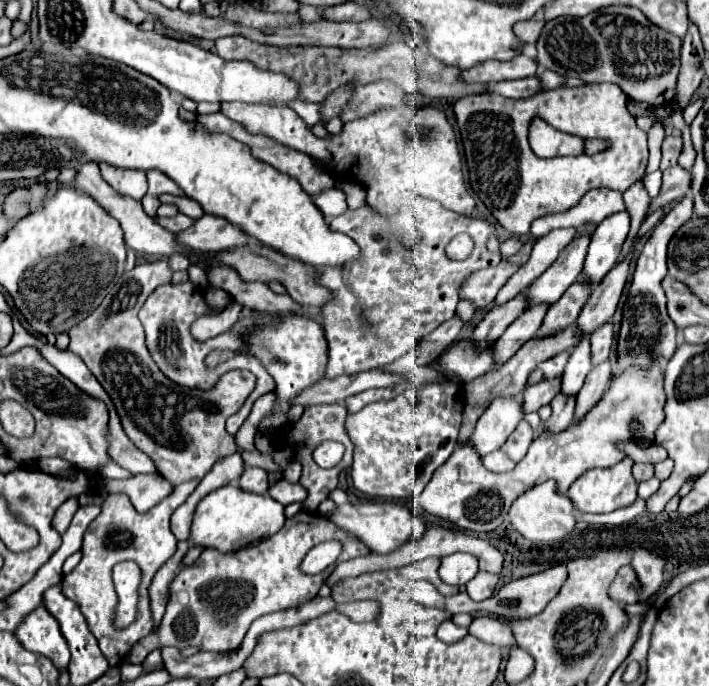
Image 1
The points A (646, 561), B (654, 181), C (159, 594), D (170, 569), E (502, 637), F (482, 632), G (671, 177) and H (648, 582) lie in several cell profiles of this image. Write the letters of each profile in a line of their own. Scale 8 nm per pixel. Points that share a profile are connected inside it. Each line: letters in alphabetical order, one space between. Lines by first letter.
A H
B
C D
E F
G

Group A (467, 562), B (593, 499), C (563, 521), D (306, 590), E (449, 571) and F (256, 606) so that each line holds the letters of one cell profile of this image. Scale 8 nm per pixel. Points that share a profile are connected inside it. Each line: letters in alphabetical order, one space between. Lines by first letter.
A E
B
C
D F

